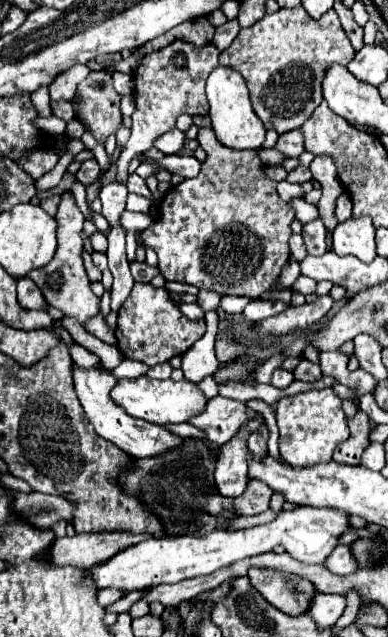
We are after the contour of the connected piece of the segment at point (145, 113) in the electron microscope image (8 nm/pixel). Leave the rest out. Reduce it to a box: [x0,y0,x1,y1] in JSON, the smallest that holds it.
[116,41,220,183]

